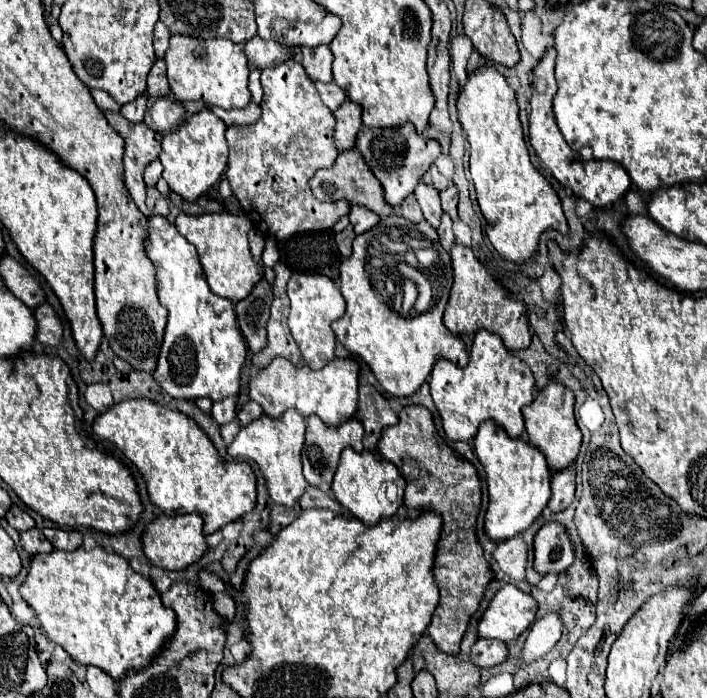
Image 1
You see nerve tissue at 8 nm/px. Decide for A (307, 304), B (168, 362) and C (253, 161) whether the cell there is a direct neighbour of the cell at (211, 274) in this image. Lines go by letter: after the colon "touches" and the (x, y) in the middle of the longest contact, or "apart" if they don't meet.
A: apart
B: touches (202, 265)
C: touches (250, 219)

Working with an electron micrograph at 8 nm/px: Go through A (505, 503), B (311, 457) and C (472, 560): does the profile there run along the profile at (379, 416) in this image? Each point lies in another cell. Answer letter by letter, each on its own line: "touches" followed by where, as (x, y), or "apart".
A: apart
B: touches (361, 422)
C: touches (391, 425)

